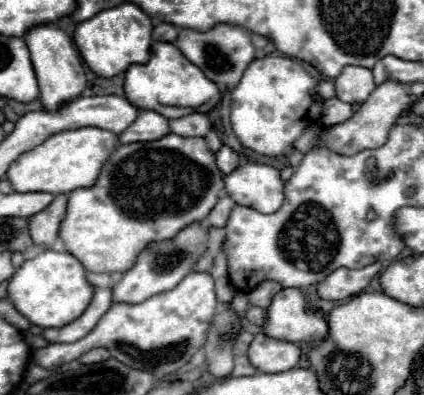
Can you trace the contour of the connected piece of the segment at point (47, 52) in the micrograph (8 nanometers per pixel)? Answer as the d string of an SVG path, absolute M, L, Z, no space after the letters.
M45 24L45 26L35 26L25 34L25 42L27 48L31 52L31 62L39 80L39 90L41 90L41 104L45 110L53 110L57 112L57 108L61 108L61 104L73 102L75 98L81 96L81 92L87 86L87 78L83 72L83 64L81 58L71 42L71 38L57 26L53 24Z

